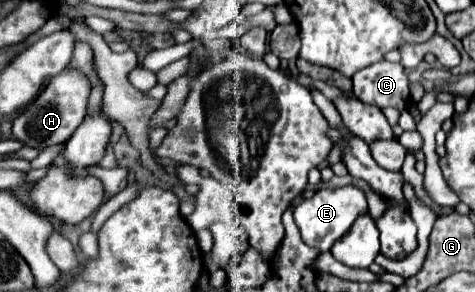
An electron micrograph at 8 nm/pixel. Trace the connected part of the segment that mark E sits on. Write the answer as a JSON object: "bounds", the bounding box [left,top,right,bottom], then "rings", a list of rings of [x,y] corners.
{"bounds":[294,186,368,252],"rings":[[[344,186],[344,188],[322,188],[318,192],[314,192],[312,198],[302,200],[296,208],[294,208],[294,222],[302,234],[302,240],[306,244],[310,244],[312,248],[318,248],[322,252],[330,250],[334,246],[334,242],[338,238],[342,238],[348,230],[350,224],[354,224],[354,220],[368,210],[366,204],[366,196],[362,190],[358,190],[356,186]]]}

